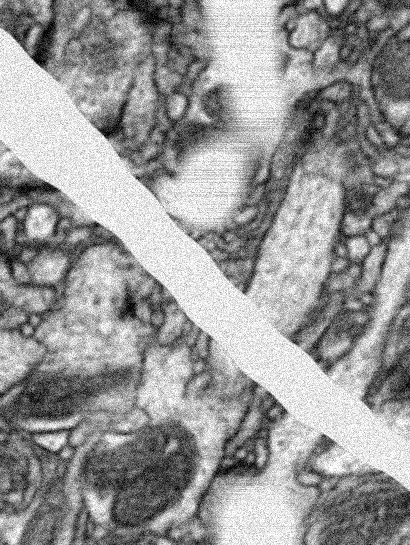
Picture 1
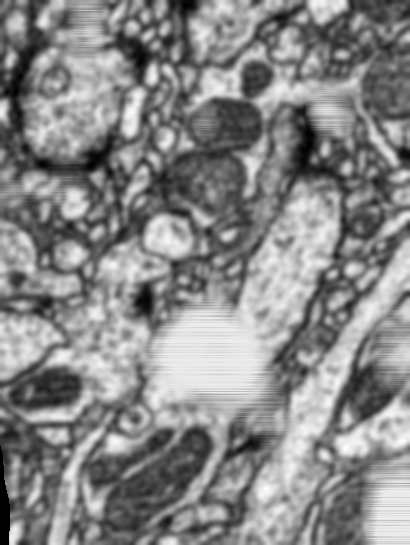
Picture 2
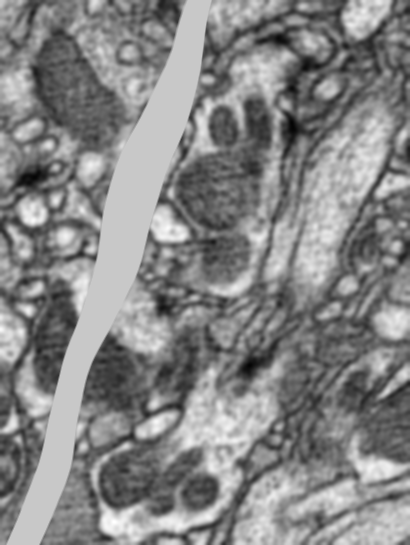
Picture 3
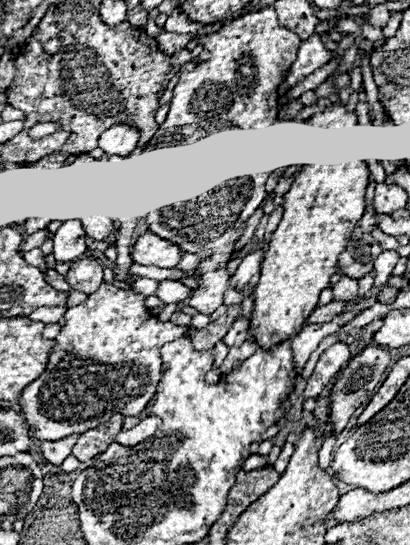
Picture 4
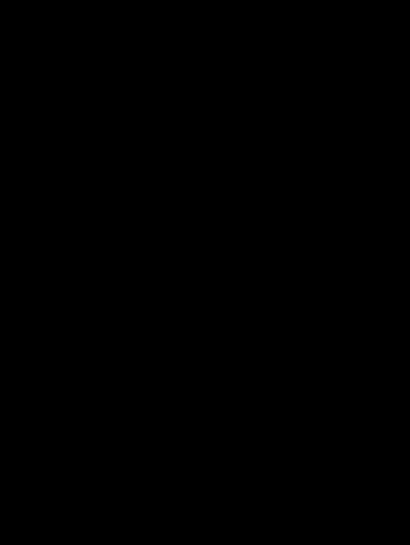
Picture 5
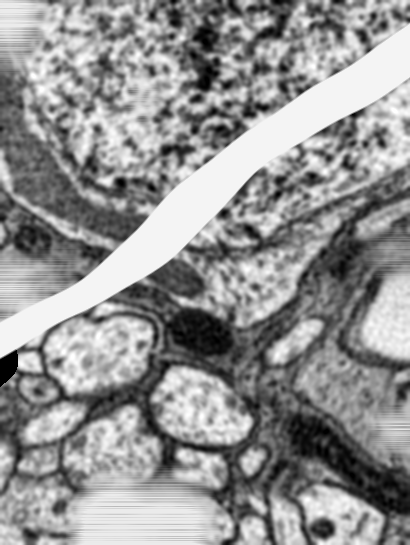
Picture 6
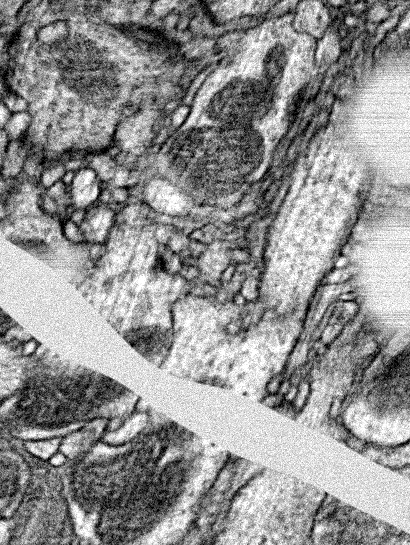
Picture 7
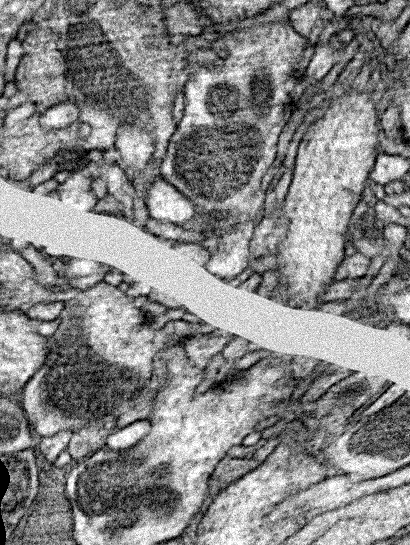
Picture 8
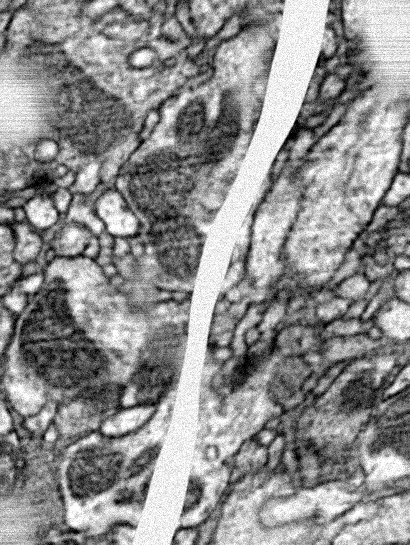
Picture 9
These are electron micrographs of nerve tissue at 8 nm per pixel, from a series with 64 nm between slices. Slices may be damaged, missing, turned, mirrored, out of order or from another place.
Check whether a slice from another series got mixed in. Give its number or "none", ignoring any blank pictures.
6

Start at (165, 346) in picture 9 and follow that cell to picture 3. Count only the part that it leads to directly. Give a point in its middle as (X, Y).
(186, 358)

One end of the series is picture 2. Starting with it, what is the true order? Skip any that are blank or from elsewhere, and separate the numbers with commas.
2, 1, 7, 4, 8, 3, 9

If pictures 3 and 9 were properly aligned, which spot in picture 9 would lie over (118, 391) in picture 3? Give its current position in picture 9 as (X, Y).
(87, 383)

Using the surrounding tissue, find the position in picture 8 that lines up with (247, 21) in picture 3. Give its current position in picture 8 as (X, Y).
(255, 3)

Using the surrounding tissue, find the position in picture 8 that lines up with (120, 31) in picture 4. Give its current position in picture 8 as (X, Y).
(125, 11)

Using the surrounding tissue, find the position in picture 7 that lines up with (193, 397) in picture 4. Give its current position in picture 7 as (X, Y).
(212, 350)

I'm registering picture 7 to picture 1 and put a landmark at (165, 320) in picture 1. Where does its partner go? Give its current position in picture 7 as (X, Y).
(198, 272)

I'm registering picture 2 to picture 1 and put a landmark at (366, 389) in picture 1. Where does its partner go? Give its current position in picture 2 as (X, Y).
(336, 405)

